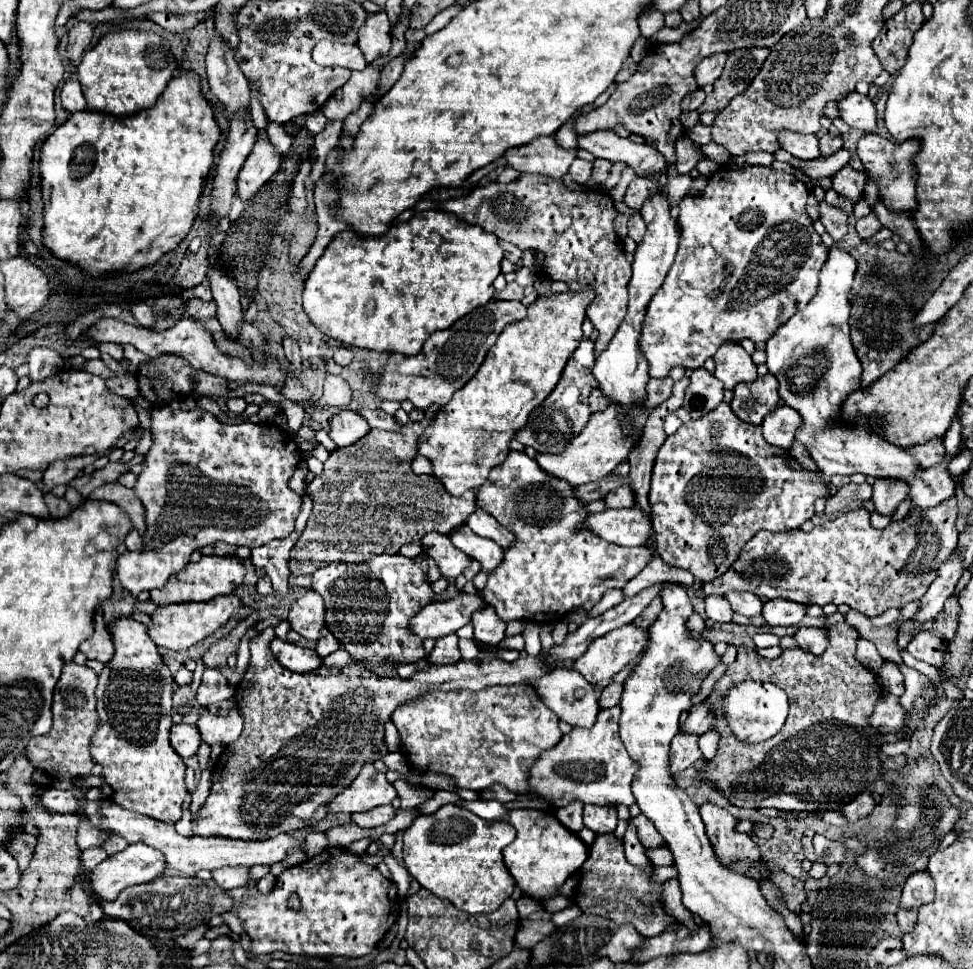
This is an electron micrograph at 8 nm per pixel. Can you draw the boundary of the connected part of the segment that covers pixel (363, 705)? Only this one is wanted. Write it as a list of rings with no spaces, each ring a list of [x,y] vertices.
[[[268,627],[262,631],[260,637],[254,637],[250,641],[250,653],[252,653],[252,659],[250,659],[250,665],[248,665],[248,671],[244,673],[244,679],[236,685],[236,707],[240,711],[240,715],[244,717],[244,731],[242,735],[224,747],[220,759],[216,761],[214,765],[214,771],[212,771],[212,789],[210,789],[210,795],[206,799],[206,803],[196,811],[194,819],[192,819],[192,831],[194,835],[202,835],[202,837],[212,837],[212,835],[218,835],[218,823],[220,823],[220,813],[222,813],[222,825],[224,825],[224,813],[234,813],[234,839],[268,839],[268,837],[274,837],[278,833],[288,833],[288,831],[294,831],[294,829],[302,829],[302,827],[312,827],[314,823],[318,823],[320,819],[324,819],[324,815],[328,813],[328,805],[330,801],[342,793],[354,779],[356,775],[360,773],[360,769],[364,767],[366,761],[378,757],[378,747],[382,745],[384,741],[384,723],[388,721],[388,717],[392,715],[394,707],[398,707],[398,703],[402,703],[402,699],[414,699],[414,695],[420,695],[426,687],[430,689],[442,689],[442,691],[452,691],[454,687],[466,687],[466,689],[472,689],[472,691],[478,691],[482,687],[490,687],[490,685],[512,685],[512,683],[534,683],[538,677],[542,675],[548,675],[550,671],[556,671],[556,669],[572,669],[574,665],[574,659],[566,659],[566,661],[546,661],[544,655],[536,655],[536,657],[520,657],[512,663],[506,663],[490,653],[480,653],[476,659],[472,661],[460,661],[456,665],[430,665],[426,671],[418,671],[416,675],[412,675],[410,679],[402,679],[398,677],[396,673],[390,673],[390,675],[378,675],[376,671],[370,671],[358,663],[350,663],[346,667],[318,667],[314,671],[304,671],[304,673],[294,673],[294,671],[286,671],[278,661],[270,659],[269,643],[275,637],[274,627]]]

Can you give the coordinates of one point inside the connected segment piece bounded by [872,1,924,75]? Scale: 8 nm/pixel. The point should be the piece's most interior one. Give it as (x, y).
(891, 45)

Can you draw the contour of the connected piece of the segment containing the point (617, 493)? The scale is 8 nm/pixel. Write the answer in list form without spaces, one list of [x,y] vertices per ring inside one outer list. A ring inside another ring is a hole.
[[[628,485],[616,487],[616,489],[610,491],[604,499],[606,499],[606,505],[608,505],[608,507],[616,507],[616,509],[622,509],[622,507],[634,507],[634,505],[636,505],[634,491],[632,491],[632,487],[628,487]]]

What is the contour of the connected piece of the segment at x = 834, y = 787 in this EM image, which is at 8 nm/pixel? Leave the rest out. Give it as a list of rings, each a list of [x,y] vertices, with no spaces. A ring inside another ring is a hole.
[[[834,623],[826,627],[828,647],[822,655],[812,655],[800,647],[786,649],[778,659],[764,659],[756,653],[756,649],[738,647],[738,657],[722,679],[714,685],[710,693],[710,703],[714,705],[714,713],[718,717],[714,729],[720,731],[720,747],[716,757],[706,767],[706,777],[724,791],[730,803],[738,807],[776,807],[780,811],[794,811],[794,813],[826,813],[830,809],[840,811],[848,805],[858,793],[872,791],[874,783],[882,777],[882,761],[880,761],[880,745],[882,741],[880,731],[872,727],[870,715],[874,711],[876,701],[882,695],[882,687],[876,681],[876,675],[866,669],[856,659],[856,637],[858,631],[848,623]],[[744,681],[770,681],[778,685],[790,699],[790,715],[784,727],[770,739],[762,743],[746,743],[740,741],[732,729],[726,725],[724,719],[724,695],[732,685],[740,685]]]

